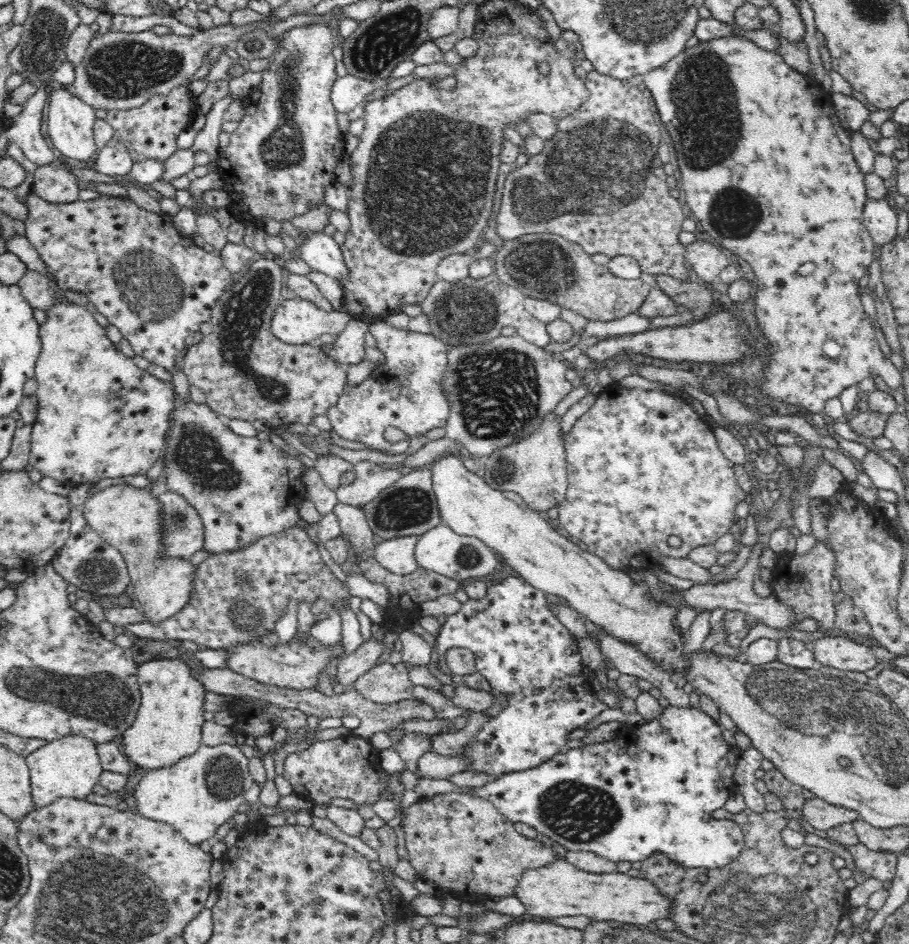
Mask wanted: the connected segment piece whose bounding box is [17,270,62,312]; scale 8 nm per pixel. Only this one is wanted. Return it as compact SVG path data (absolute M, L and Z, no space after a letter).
M28 270L17 284L20 285L22 294L33 308L47 312L52 305L62 301L57 298L56 289L54 289L53 283L46 275Z

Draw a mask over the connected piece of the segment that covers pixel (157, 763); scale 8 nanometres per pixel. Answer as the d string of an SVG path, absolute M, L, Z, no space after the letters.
M154 657L138 665L142 695L135 721L123 734L125 756L134 767L162 769L188 758L203 745L204 697L207 690L183 659Z

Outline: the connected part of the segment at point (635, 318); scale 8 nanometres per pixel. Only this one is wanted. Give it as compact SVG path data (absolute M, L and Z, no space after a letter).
M630 313L610 322L590 321L585 327L585 336L596 336L599 339L638 334L651 327L653 318L646 318L639 313Z

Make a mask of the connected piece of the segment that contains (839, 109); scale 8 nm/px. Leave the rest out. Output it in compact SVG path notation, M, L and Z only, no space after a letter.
M835 93L831 95L834 114L838 115L840 124L851 137L856 132L861 132L861 126L868 121L869 110L866 106L855 99L853 95Z

